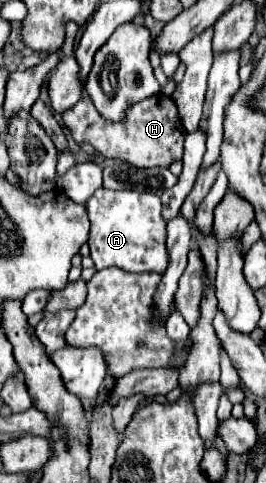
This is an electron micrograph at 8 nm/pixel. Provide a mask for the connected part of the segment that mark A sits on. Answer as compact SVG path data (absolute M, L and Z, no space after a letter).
M97 189L85 203L89 215L89 247L95 269L119 267L129 273L165 273L169 255L165 249L165 221L161 217L161 199L151 193Z

